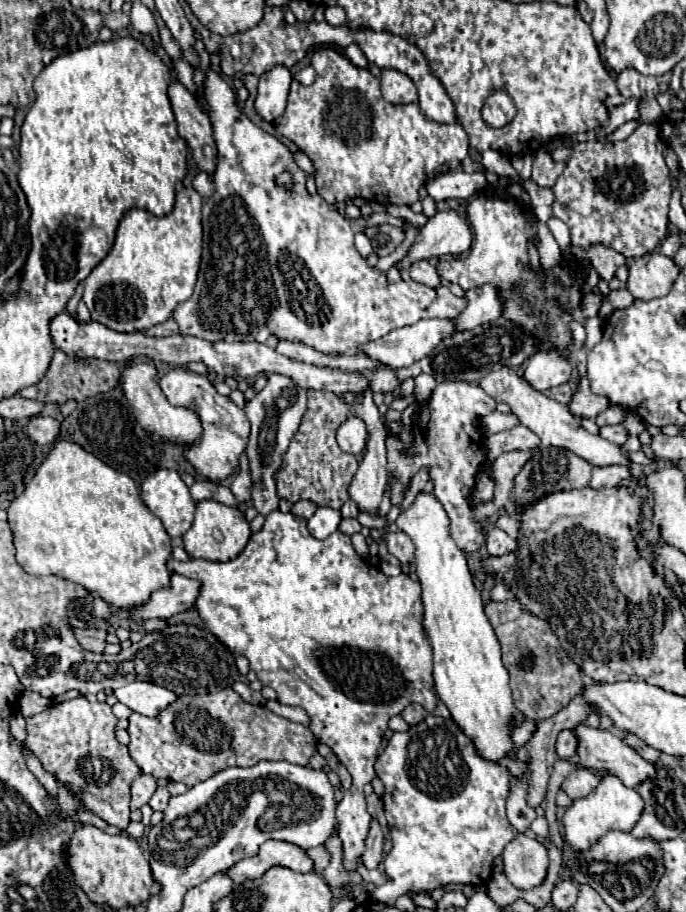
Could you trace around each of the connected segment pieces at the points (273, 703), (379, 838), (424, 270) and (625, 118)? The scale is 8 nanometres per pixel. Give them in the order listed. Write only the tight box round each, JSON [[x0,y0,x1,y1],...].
[[265,700,309,726],[361,820,383,868],[409,260,441,288],[605,100,639,132]]

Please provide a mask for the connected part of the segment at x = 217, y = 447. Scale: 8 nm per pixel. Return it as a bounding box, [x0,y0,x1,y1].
[159,368,249,482]

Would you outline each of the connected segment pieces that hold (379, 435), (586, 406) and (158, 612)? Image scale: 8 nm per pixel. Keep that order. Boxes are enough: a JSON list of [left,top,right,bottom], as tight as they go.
[[349,392,387,512],[569,380,611,418],[129,574,199,622]]

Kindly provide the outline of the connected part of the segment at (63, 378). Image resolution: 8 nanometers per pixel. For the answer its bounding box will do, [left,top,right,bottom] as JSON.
[19,350,121,404]

